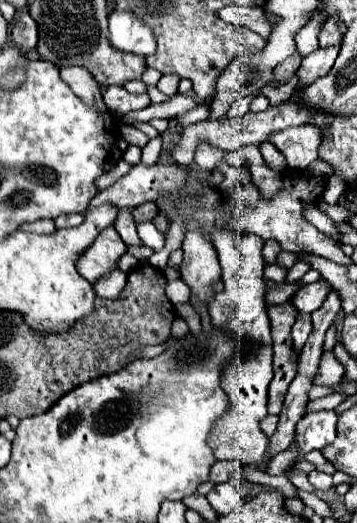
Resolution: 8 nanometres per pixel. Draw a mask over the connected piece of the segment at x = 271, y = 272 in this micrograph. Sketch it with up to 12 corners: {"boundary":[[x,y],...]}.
{"boundary":[[266,264],[264,282],[284,284],[288,270]]}

